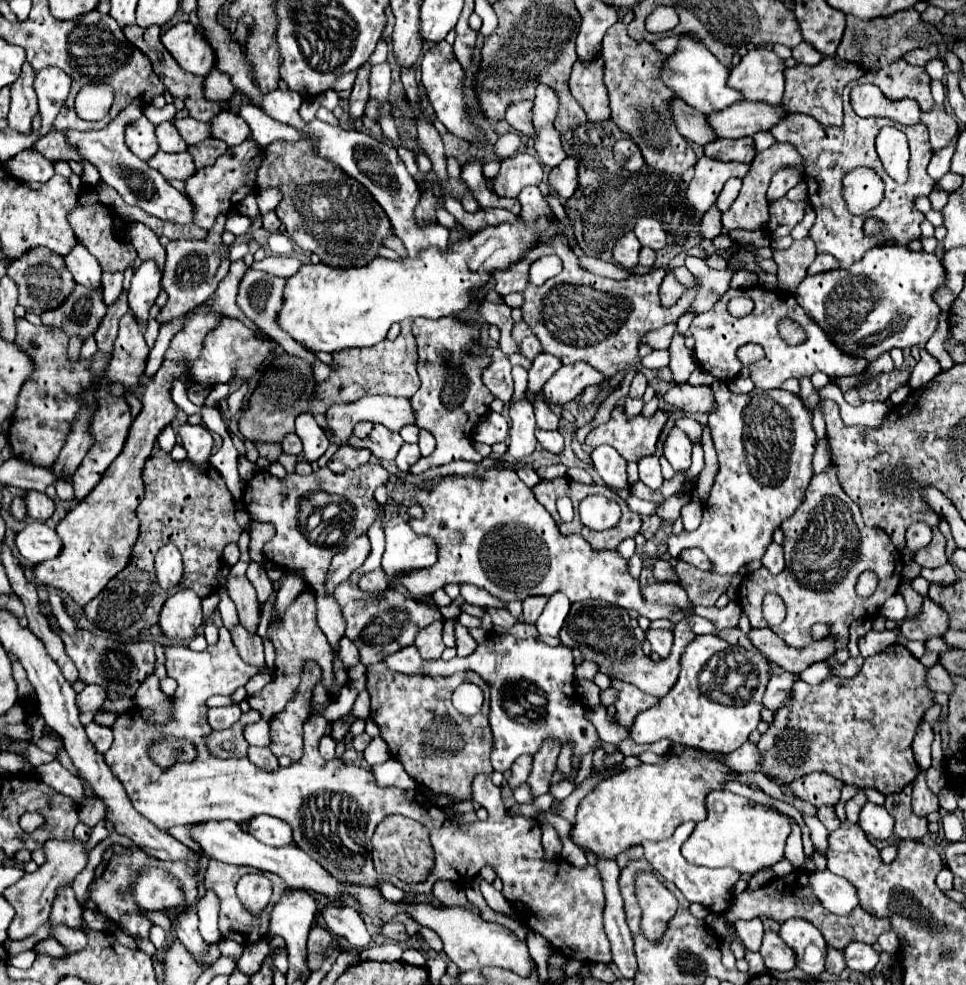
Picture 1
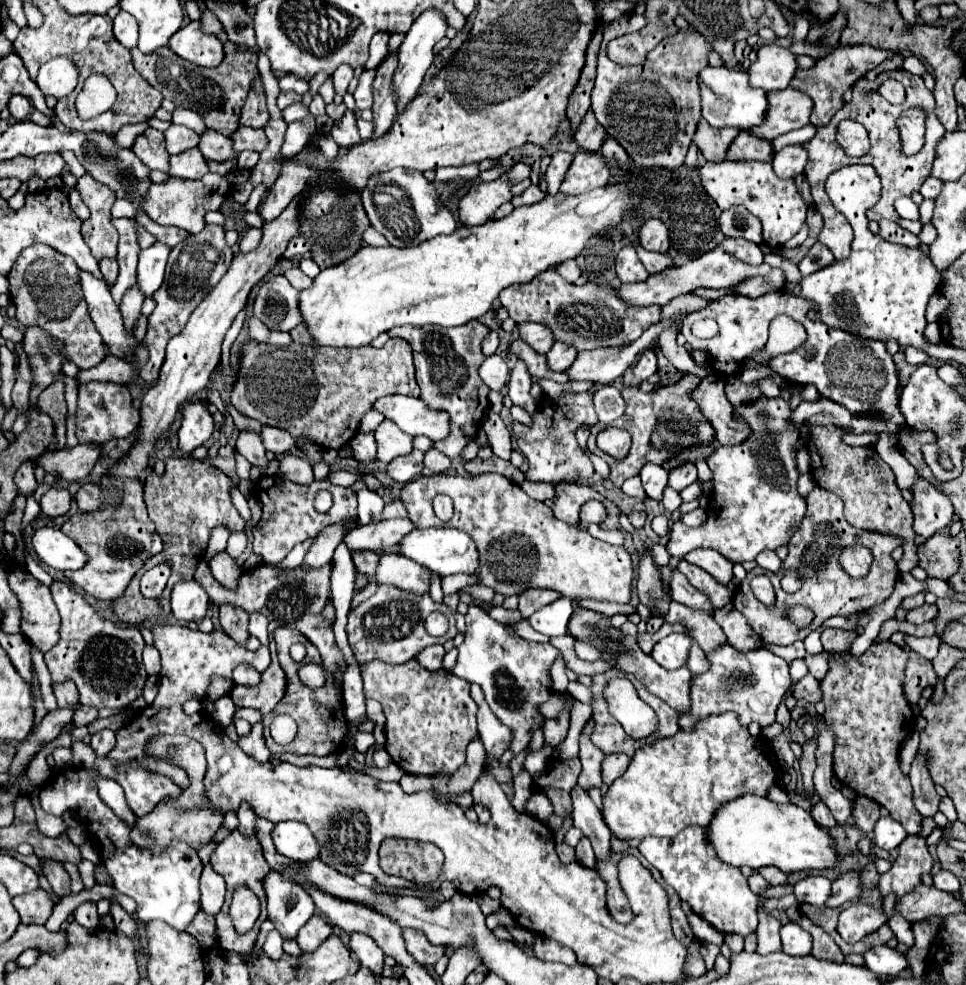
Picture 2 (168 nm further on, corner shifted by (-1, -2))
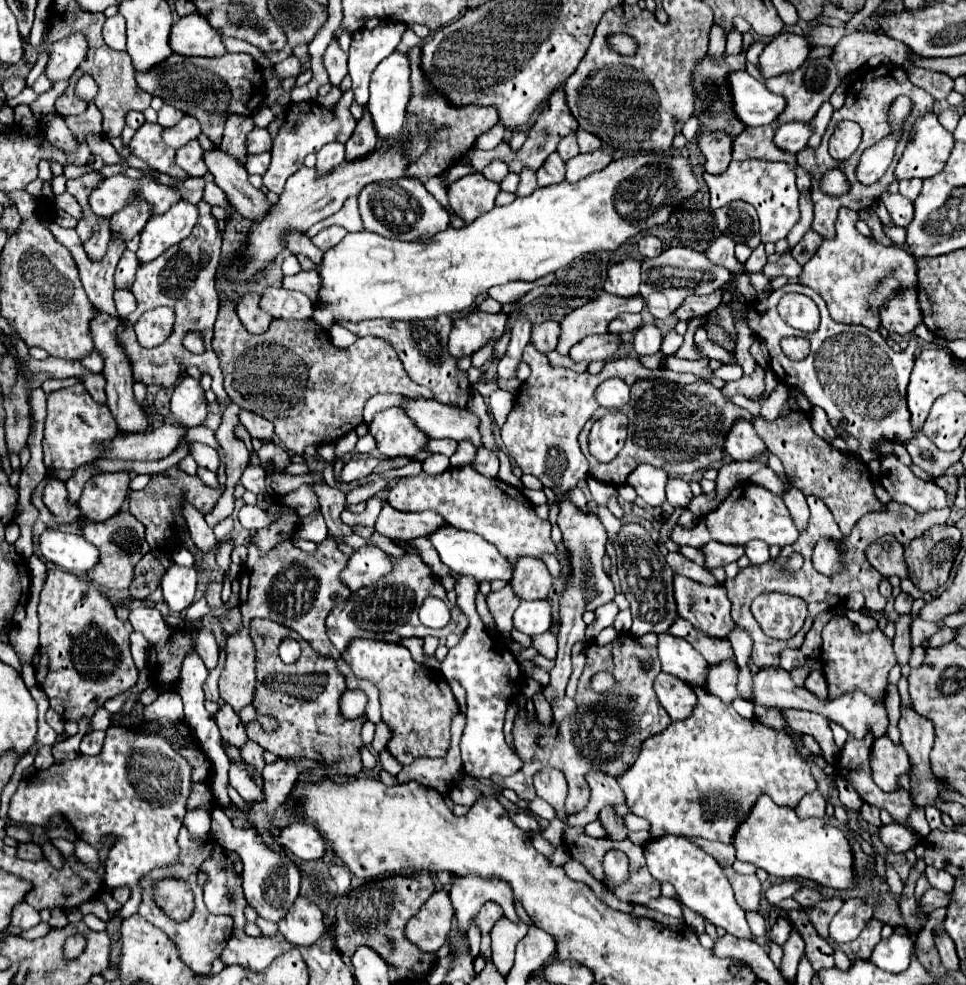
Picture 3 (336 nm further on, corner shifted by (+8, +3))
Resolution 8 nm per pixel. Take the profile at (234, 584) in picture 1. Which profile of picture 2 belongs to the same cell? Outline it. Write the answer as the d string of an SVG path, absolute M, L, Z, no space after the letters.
M220 551L212 557L210 569L212 569L214 579L218 579L228 589L234 589L236 583L238 583L238 577L242 575L240 567L236 565L236 561L226 551Z

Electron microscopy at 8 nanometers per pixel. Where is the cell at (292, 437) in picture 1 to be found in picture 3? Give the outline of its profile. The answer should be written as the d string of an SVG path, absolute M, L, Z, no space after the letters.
M241 410L239 412L239 422L249 430L249 434L253 436L253 438L257 438L257 440L261 440L261 442L269 442L269 440L273 440L273 434L275 434L275 426L269 422L269 420L265 420L265 418L261 418L261 416L257 416L257 414L251 414L251 412L247 412L247 410Z

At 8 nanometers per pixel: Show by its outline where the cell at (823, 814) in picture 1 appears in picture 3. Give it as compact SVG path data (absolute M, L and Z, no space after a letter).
M811 792L807 796L803 796L803 800L797 804L795 812L799 818L809 818L809 816L815 816L815 818L823 818L825 816L825 798L821 796L821 792Z

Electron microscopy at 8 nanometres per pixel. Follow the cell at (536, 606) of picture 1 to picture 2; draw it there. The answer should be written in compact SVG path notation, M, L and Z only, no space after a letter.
M532 589L532 591L524 591L518 595L518 611L522 613L524 619L528 619L534 611L538 611L540 607L556 601L560 597L558 591L548 591L548 589Z

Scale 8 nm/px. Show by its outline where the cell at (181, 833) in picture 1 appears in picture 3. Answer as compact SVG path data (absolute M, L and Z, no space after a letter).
M249 740L247 746L243 746L241 756L243 756L243 760L245 760L249 766L253 766L257 772L261 772L261 746L259 746L259 744L255 744L255 742Z

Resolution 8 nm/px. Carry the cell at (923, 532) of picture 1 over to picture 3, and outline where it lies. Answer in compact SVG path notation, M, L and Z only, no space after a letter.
M885 456L881 460L881 484L895 502L907 504L915 512L923 514L947 506L947 494L935 482L917 478L897 456Z

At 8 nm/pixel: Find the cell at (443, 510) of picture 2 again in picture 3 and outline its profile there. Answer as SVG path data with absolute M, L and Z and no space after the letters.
M385 504L375 522L375 532L387 538L413 540L429 534L431 530L435 530L435 526L441 524L445 524L445 520L439 518L439 514L435 514L433 510L409 514L409 512L399 512L389 504Z

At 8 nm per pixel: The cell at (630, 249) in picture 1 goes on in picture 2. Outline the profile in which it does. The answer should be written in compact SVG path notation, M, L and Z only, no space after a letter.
M624 247L616 257L616 275L622 283L636 283L648 279L648 271L640 263L634 247Z

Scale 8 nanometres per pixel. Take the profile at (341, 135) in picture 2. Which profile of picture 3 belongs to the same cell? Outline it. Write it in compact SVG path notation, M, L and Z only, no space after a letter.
M329 142L317 152L317 166L315 168L319 172L325 172L325 170L331 170L333 166L337 166L343 160L345 160L345 144Z

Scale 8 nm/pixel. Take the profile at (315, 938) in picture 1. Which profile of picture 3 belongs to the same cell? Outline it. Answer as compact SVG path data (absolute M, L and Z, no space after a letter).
M299 896L295 906L287 912L287 918L279 922L279 932L293 946L311 946L317 940L331 936L331 928L323 918L323 912L313 902Z

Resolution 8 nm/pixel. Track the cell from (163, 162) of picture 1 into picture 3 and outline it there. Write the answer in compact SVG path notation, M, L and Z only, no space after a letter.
M191 140L177 150L175 162L183 170L187 170L189 176L205 176L205 172L207 172L207 166L203 162L203 150L197 140Z

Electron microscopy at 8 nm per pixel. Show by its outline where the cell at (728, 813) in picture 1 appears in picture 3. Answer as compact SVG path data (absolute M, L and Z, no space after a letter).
M767 794L757 798L747 818L737 826L733 846L737 860L751 862L775 878L809 878L839 890L853 886L853 854L845 832L821 818L799 820L793 808L777 806Z

